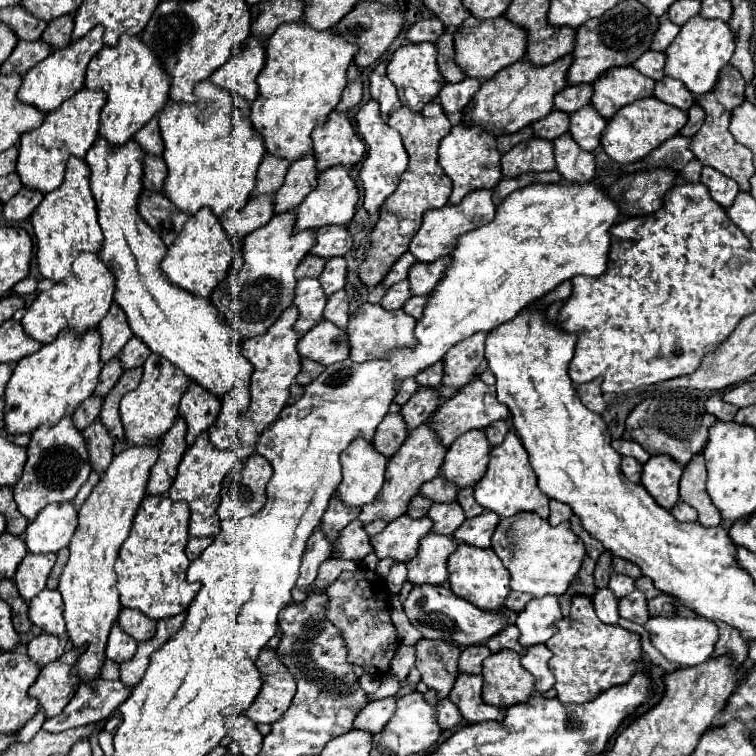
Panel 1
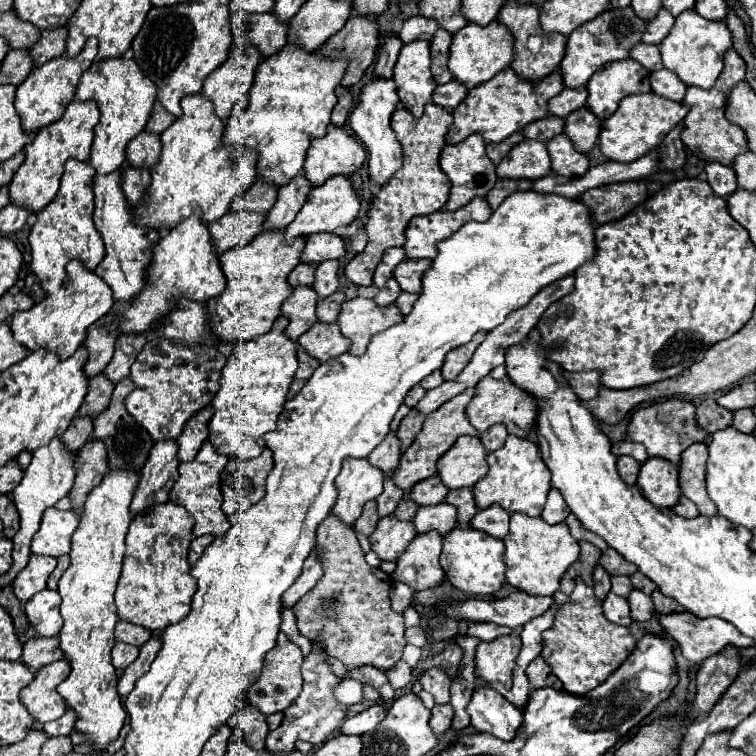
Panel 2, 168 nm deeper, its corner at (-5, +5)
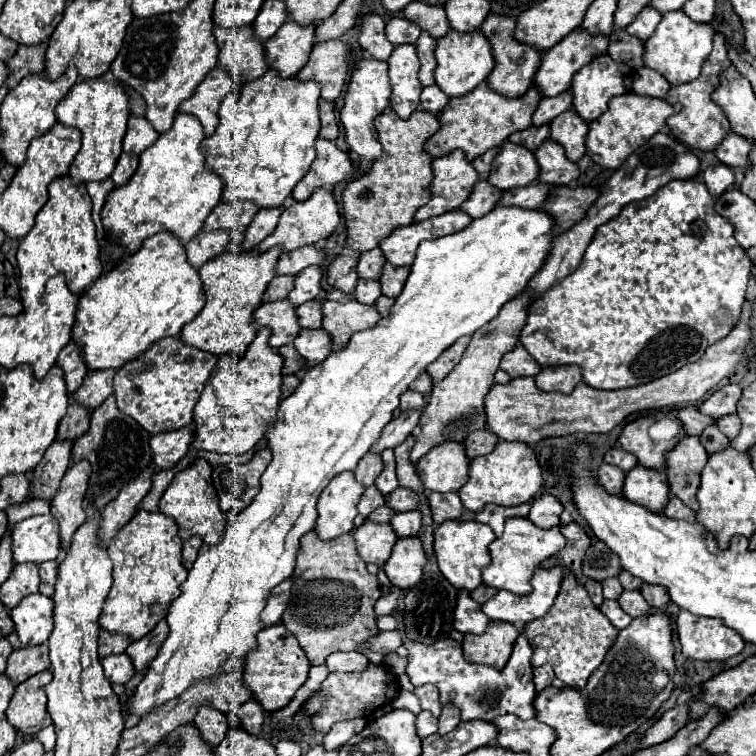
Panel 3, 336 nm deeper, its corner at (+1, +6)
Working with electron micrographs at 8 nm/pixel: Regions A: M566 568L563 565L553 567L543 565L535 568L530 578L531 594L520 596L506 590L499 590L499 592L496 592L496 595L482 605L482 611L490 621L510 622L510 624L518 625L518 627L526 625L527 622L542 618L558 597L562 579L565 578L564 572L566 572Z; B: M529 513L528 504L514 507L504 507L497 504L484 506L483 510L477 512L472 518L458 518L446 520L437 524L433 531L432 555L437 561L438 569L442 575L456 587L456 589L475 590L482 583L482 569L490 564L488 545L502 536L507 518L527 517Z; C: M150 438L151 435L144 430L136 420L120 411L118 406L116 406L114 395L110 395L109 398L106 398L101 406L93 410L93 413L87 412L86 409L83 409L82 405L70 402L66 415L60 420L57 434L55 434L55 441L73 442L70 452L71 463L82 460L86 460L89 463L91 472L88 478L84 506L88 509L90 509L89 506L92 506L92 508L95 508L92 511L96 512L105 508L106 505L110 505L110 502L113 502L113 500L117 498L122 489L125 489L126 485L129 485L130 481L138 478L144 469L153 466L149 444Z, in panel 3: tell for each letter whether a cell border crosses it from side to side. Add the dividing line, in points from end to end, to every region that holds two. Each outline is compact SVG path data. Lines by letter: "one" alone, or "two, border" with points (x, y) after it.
A: one
B: two, border (473, 520), (476, 519), (485, 523), (497, 536)
C: two, border (91, 413), (87, 429), (73, 443)

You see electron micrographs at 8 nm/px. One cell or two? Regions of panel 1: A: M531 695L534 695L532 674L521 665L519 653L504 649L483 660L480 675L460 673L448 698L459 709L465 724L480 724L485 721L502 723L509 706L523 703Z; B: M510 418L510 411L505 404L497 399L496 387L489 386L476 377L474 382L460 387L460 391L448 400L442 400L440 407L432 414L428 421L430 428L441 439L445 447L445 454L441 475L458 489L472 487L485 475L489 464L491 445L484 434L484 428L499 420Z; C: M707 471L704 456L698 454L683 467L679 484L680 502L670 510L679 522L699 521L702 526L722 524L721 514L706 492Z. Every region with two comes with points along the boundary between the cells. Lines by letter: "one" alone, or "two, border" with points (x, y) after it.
A: two, border (480, 674), (482, 678), (482, 699), (486, 703), (505, 709)
B: two, border (483, 431), (470, 429), (459, 435), (448, 447)
C: two, border (680, 501), (685, 501), (695, 510), (698, 520)

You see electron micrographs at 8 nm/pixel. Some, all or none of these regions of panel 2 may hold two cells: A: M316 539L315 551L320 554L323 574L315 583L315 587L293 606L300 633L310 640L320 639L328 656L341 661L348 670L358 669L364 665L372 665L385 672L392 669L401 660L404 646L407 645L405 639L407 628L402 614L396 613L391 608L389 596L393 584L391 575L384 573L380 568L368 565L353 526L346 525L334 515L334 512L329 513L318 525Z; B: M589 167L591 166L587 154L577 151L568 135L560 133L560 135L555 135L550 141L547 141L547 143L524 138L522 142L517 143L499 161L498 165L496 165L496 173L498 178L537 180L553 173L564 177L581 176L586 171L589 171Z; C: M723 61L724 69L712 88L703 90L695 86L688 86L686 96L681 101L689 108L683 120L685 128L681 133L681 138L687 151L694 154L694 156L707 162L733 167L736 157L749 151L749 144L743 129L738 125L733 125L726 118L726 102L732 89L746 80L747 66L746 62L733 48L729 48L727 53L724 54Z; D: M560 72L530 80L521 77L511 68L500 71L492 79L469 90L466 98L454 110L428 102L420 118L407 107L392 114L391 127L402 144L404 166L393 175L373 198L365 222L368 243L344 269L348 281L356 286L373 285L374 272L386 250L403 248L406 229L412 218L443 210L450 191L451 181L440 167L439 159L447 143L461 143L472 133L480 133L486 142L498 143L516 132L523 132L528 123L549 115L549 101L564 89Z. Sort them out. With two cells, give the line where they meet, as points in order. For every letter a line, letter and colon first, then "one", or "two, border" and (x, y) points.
A: one
B: two, border (546, 143), (545, 147), (551, 160), (550, 165), (553, 172)
C: one
D: two, border (450, 111), (452, 122), (445, 135), (446, 143)

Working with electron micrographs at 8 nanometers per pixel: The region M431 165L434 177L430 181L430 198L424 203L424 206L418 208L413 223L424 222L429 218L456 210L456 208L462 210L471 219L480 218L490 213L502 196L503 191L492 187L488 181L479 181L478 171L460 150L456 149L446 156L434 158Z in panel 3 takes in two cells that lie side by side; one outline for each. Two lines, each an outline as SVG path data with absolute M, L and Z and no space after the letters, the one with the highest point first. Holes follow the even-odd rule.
M460 150L434 158L431 165L434 177L430 181L430 198L418 208L413 223L456 210L470 197L474 184L479 181L478 171Z
M478 181L471 190L470 197L460 205L459 210L471 219L480 218L496 207L503 191L492 187L488 181Z

